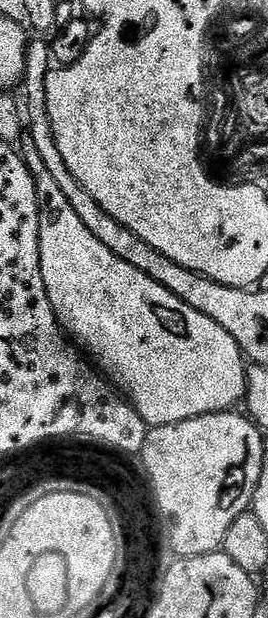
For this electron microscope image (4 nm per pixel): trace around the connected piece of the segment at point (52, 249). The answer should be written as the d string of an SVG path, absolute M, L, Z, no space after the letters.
M29 135L21 138L20 152L36 183L36 203L40 215L40 271L48 299L63 330L121 390L126 400L146 420L147 426L179 425L200 415L233 410L237 406L234 404L237 401L239 404L246 396L248 368L247 358L236 339L232 339L220 323L188 307L188 303L156 283L156 279L132 267L132 263L124 263L124 259L112 255L112 251L108 251L108 247L104 247L104 243L100 243L100 239L96 239L96 235L80 223L80 215L72 211L72 204L68 203L60 186L44 167L36 144L32 143Z

